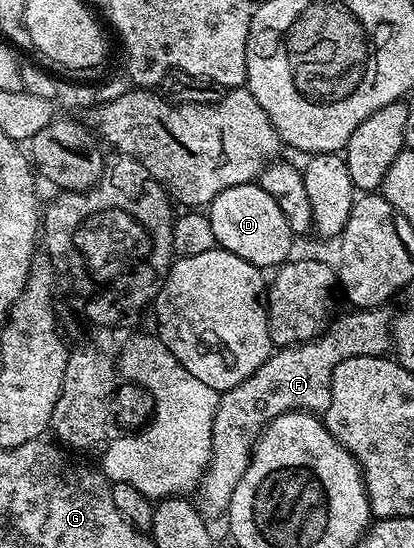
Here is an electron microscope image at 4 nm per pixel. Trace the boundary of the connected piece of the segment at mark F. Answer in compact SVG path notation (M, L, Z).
M384 306L367 307L364 309L350 310L350 315L334 318L330 328L317 339L306 343L296 343L294 347L283 347L274 350L269 360L251 377L247 377L239 385L235 385L229 391L220 392L217 408L215 409L215 421L213 422L213 436L211 437L211 453L209 470L206 471L199 487L201 493L200 502L210 507L213 511L228 512L229 502L235 493L235 485L239 477L247 469L249 459L253 455L253 448L257 440L261 438L265 428L271 421L275 421L280 415L286 415L288 411L307 411L310 413L324 413L331 405L331 377L335 369L343 361L360 355L384 356L391 347L391 315L385 312Z

